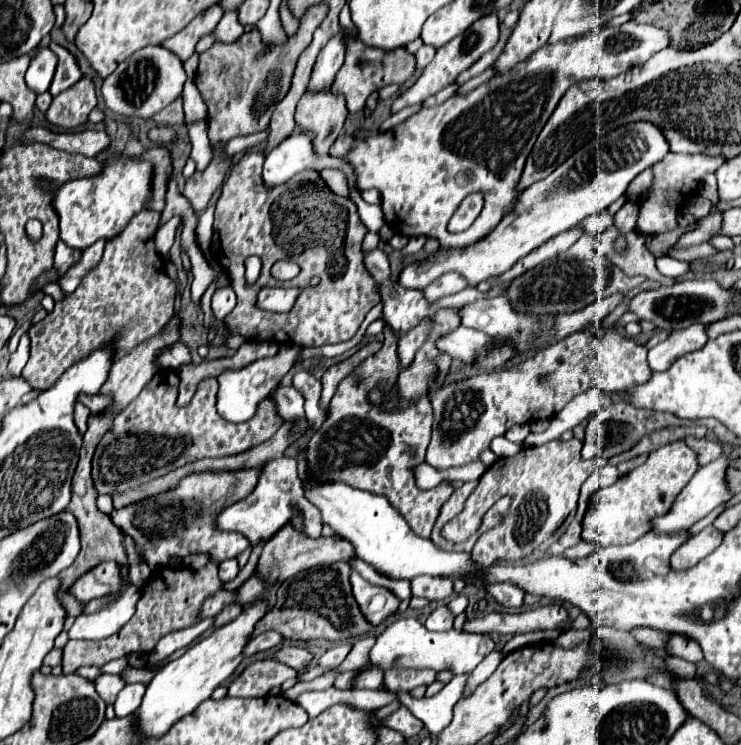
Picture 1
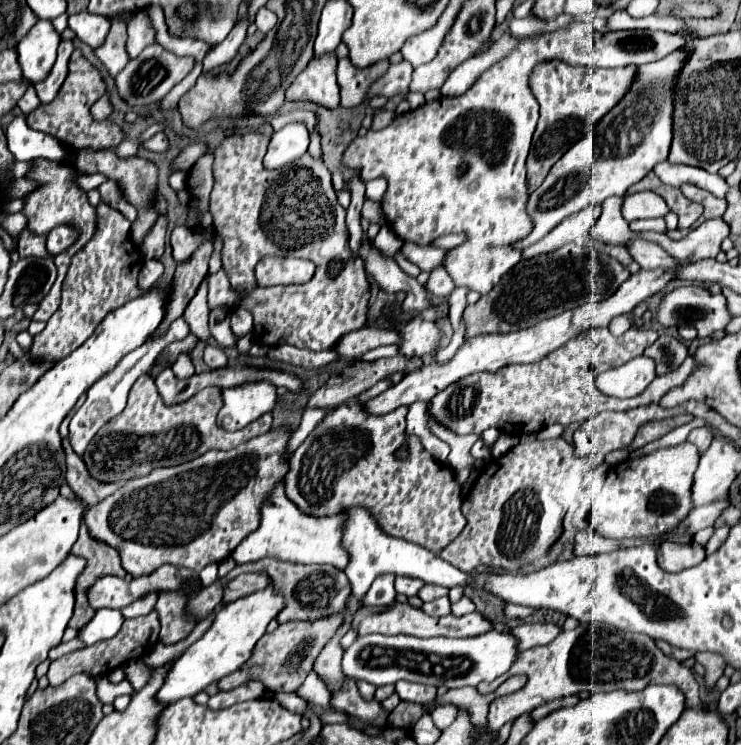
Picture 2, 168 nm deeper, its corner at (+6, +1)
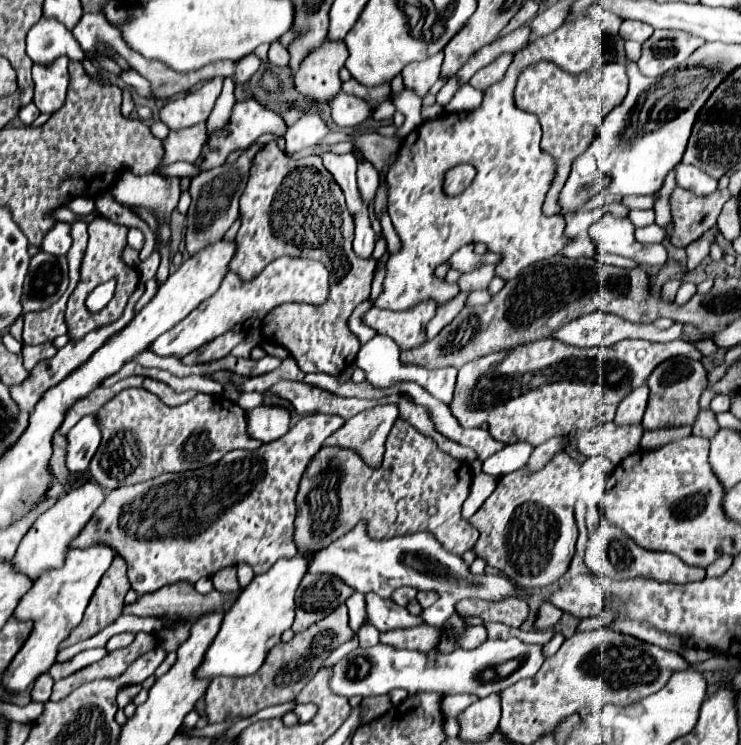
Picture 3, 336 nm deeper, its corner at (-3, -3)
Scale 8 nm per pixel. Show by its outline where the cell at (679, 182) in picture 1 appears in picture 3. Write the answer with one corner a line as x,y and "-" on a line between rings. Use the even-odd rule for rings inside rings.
657,223
647,225
647,227
641,227
641,229
635,231
635,239
639,243
661,243
665,237
667,237
665,227
659,227

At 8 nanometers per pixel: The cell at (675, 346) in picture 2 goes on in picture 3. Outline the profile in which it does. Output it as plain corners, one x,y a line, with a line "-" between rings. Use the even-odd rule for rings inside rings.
683,355
675,359
667,359
655,367
655,371
647,379
651,397
649,405
643,417
643,427
645,431
655,431
655,429
667,429
667,427
679,427
679,425
693,425
697,415
699,415
699,395
707,387
707,371
701,361
687,359

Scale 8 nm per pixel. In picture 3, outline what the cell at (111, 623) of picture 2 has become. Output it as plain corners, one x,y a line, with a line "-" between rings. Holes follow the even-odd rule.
117,633
117,635
113,635
113,637
107,641
105,649
107,649
107,651
115,651
115,649
121,649
121,647
127,647
133,639
135,639
133,633

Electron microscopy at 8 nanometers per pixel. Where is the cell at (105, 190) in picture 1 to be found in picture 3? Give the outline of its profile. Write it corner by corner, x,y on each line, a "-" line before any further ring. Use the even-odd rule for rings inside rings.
55,223
55,227
45,235
41,249
51,255
67,255
71,247
69,223

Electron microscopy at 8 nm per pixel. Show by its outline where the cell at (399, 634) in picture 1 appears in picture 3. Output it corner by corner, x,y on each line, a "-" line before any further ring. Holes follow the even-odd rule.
487,639
483,645
467,651
455,649
451,653
441,653
437,647
423,653
411,649
395,649
385,643
373,647
357,647
345,655
335,665
335,675
331,679
331,689
337,695
369,697
369,695
387,695
393,689
405,689
409,695
435,691
441,695
449,693
473,693
477,697
487,697
499,693
505,687
535,675
543,665
541,645
525,645
523,641
511,639
-
513,661
513,671
507,673
503,665

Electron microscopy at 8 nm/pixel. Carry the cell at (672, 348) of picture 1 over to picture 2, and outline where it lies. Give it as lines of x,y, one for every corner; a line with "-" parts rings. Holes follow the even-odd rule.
638,357
622,367
604,371
596,377
596,389
608,397
628,399
640,395
654,379
654,361
648,357

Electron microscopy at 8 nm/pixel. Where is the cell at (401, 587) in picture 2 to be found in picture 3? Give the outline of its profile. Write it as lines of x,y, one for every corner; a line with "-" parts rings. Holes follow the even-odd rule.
399,587
391,597
393,597
395,603
399,603
399,605
407,605
411,599
415,599
415,595
417,595
417,591
415,591
413,587

